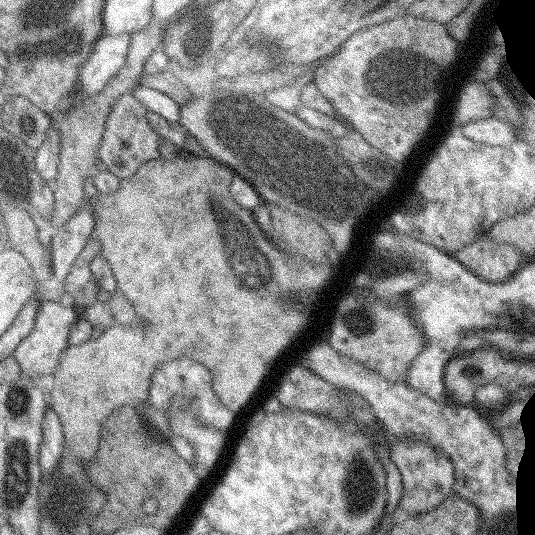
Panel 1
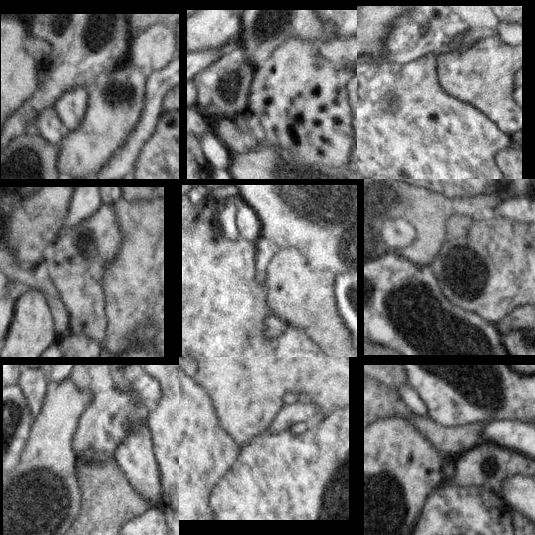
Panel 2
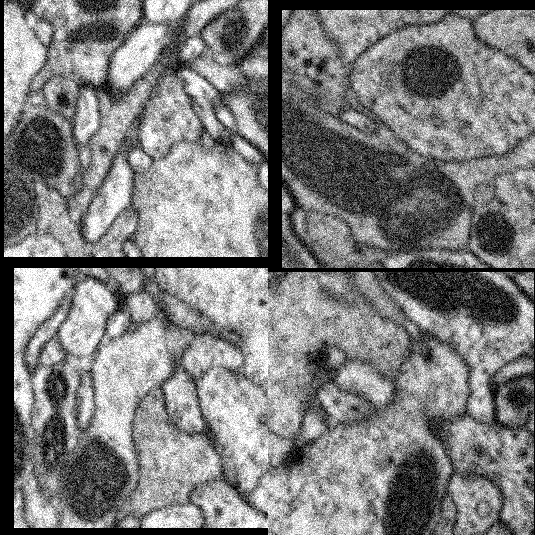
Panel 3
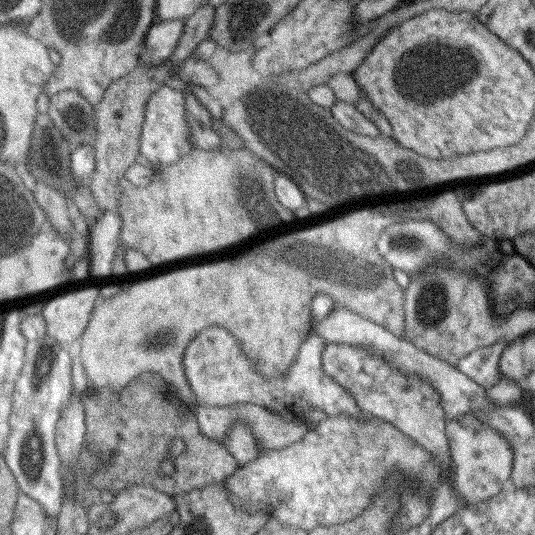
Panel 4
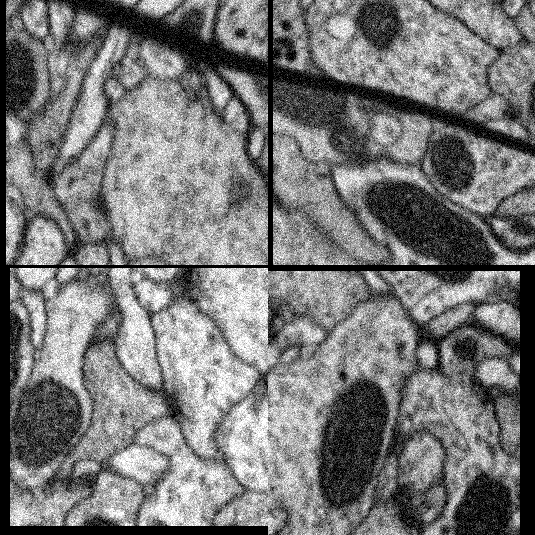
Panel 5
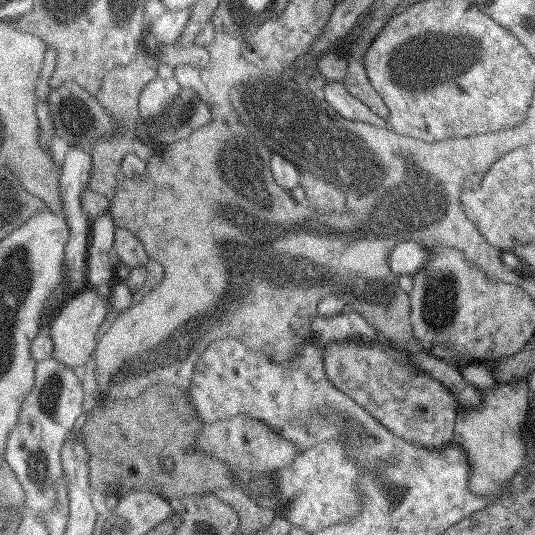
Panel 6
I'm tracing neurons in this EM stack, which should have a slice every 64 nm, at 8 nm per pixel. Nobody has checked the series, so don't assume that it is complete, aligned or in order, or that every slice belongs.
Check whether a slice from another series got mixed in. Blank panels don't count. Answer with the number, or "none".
none

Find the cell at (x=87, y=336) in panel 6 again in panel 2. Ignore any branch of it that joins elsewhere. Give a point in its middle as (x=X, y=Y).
(x=33, y=334)

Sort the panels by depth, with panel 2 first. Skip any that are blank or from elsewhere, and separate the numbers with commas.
2, 5, 3, 1, 4, 6

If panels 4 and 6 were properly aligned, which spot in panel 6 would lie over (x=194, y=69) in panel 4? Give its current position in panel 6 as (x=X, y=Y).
(x=190, y=59)

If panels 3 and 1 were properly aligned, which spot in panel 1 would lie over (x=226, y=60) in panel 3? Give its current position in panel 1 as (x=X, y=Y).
(x=188, y=77)

